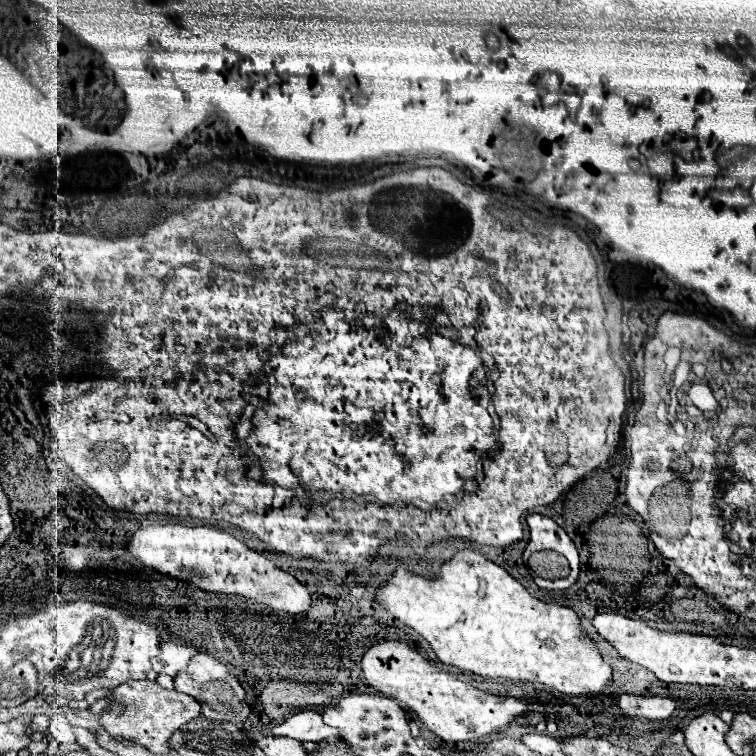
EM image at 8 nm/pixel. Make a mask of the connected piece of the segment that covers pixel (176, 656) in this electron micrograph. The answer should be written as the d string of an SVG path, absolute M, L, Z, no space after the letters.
M168 640L162 644L162 654L152 660L152 668L158 674L168 674L168 676L176 676L176 672L180 668L186 668L190 658L196 654L194 648L178 642L178 640Z

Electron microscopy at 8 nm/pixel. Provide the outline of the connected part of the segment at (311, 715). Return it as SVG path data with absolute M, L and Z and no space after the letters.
M300 710L298 714L284 720L284 724L266 728L260 732L262 736L286 736L298 742L320 742L336 736L336 728L328 728L322 724L322 716L316 710Z

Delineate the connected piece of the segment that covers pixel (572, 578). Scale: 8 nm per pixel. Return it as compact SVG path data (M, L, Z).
M530 514L526 520L530 526L530 542L523 554L526 566L532 552L554 550L554 552L560 552L568 560L571 568L569 576L559 580L546 580L533 574L534 582L539 588L549 591L570 588L576 582L581 570L581 562L574 542L564 530L560 530L560 526L552 518L546 518L542 514Z

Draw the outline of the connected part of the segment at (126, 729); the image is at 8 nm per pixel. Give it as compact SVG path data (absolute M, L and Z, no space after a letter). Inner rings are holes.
M147 679L123 683L117 686L108 698L110 704L122 704L124 710L120 714L112 714L108 712L106 706L100 714L100 722L104 724L104 728L108 728L108 732L116 738L136 740L154 754L168 752L168 740L172 732L200 716L200 704L196 704L196 700L190 700L188 694L180 694L176 690L164 690L156 684L156 681Z

